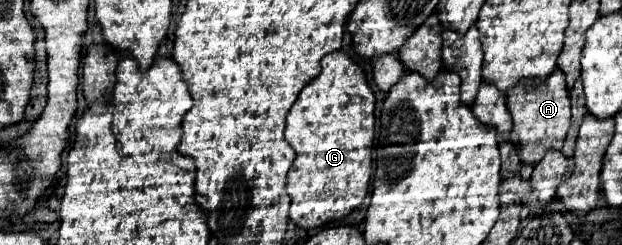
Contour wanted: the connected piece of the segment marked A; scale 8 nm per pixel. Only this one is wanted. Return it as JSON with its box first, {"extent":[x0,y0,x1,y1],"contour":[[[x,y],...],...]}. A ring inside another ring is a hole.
{"extent":[506,68,570,164],"contour":[[[558,68],[542,84],[528,88],[530,82],[532,80],[520,80],[516,86],[512,86],[506,92],[506,104],[514,118],[510,140],[516,144],[520,160],[536,164],[544,158],[546,150],[562,148],[562,142],[570,128],[570,92],[566,86],[566,76]]]}

